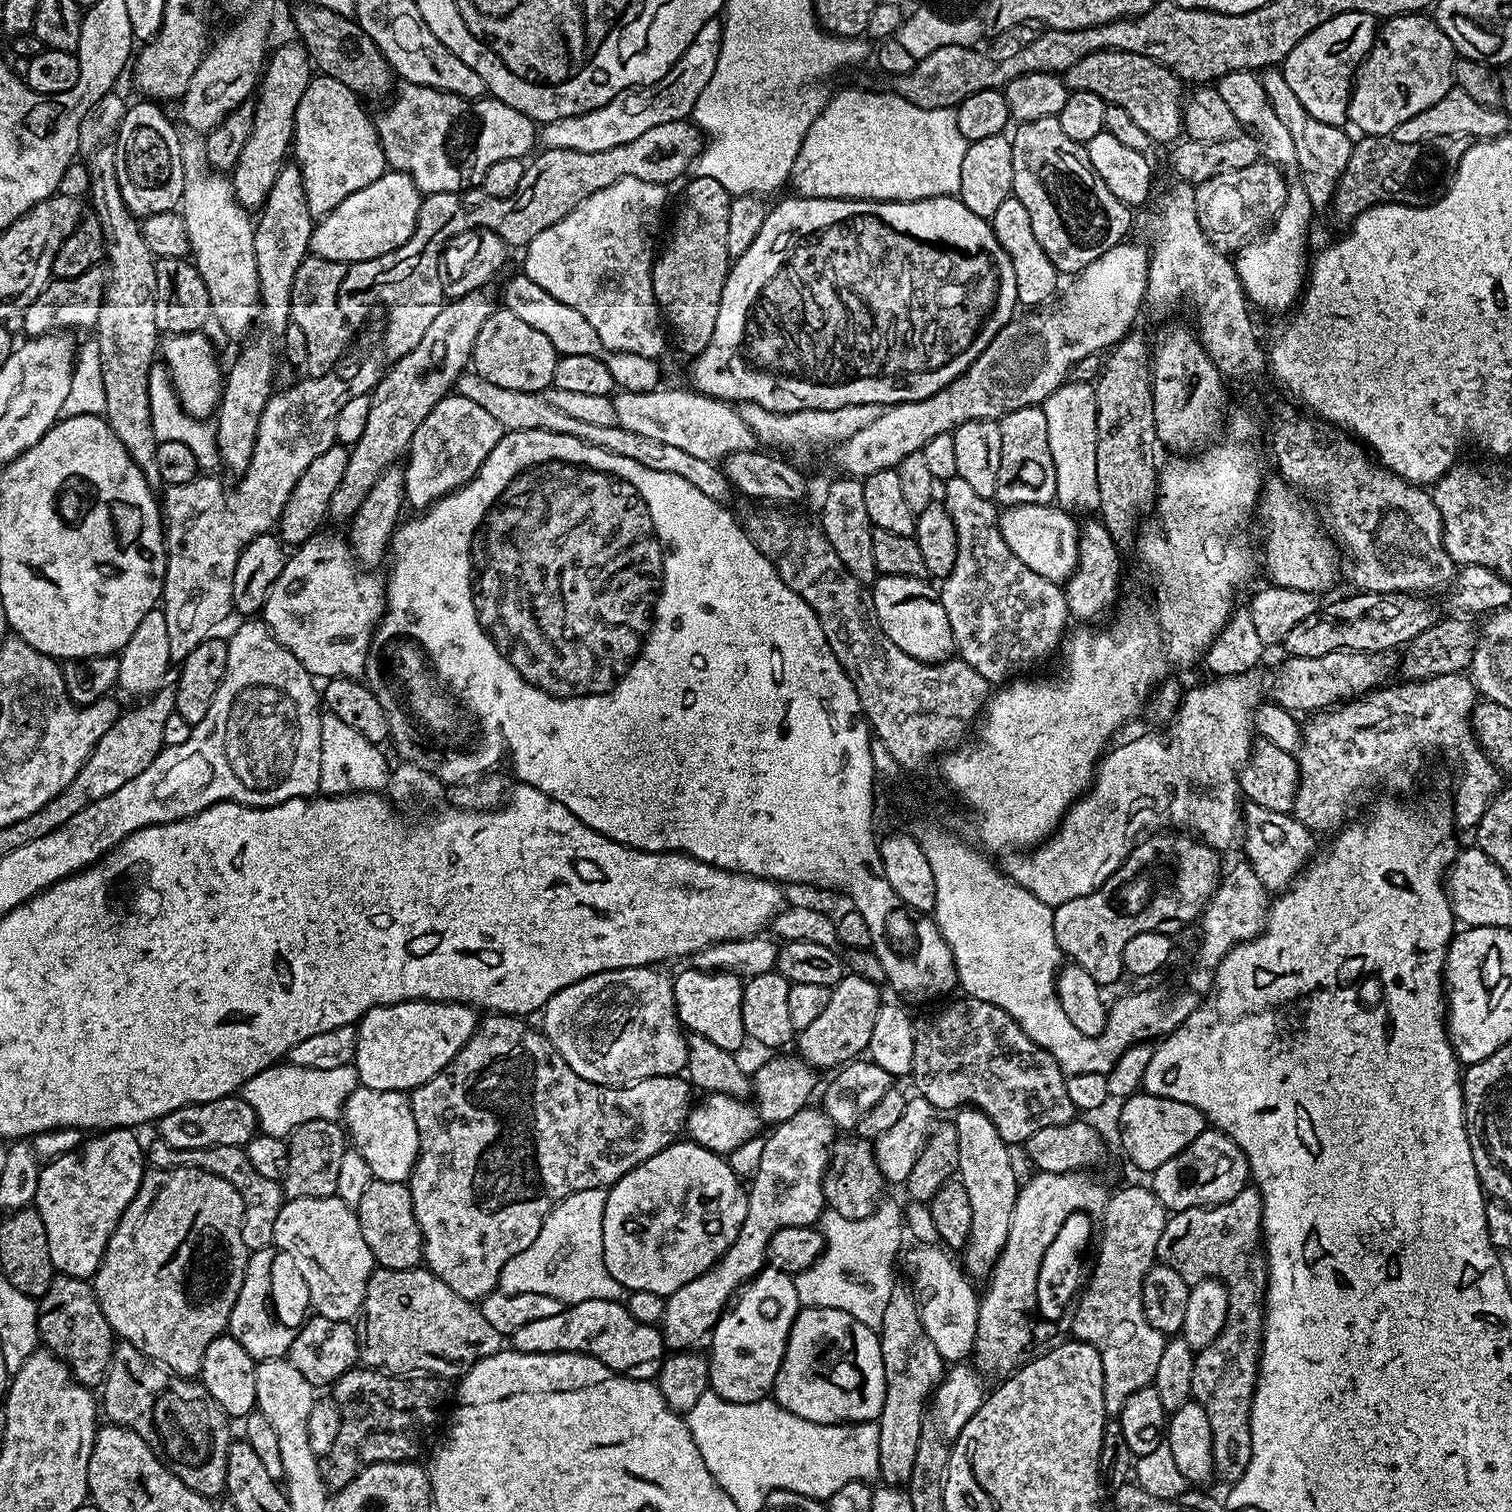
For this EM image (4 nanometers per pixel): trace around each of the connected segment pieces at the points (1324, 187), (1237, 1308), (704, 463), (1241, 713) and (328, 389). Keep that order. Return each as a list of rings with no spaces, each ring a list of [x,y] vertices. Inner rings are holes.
[[[1274,66],[1265,69],[1261,81],[1276,116],[1290,130],[1299,168],[1302,171],[1303,182],[1306,186],[1306,194],[1310,197],[1310,206],[1318,212],[1322,208],[1327,209],[1331,205],[1333,194],[1336,192],[1338,178],[1341,177],[1346,163],[1350,160],[1353,139],[1349,138],[1343,127],[1330,126],[1329,123],[1319,122],[1313,115],[1310,115],[1295,97],[1294,90],[1291,90],[1290,86],[1287,85],[1281,69]]]
[[[1246,1186],[1238,1194],[1234,1194],[1234,1198],[1230,1198],[1221,1204],[1213,1204],[1210,1208],[1191,1208],[1190,1210],[1171,1213],[1166,1222],[1166,1226],[1162,1230],[1162,1234],[1158,1238],[1158,1246],[1156,1247],[1157,1261],[1166,1266],[1170,1266],[1170,1270],[1182,1274],[1182,1278],[1189,1286],[1202,1282],[1203,1280],[1220,1280],[1228,1291],[1226,1322],[1222,1326],[1218,1338],[1214,1338],[1214,1342],[1210,1342],[1210,1346],[1206,1346],[1196,1352],[1196,1361],[1194,1362],[1194,1370],[1192,1371],[1192,1399],[1197,1400],[1198,1403],[1200,1403],[1202,1410],[1206,1410],[1206,1418],[1210,1418],[1212,1453],[1214,1454],[1214,1466],[1216,1467],[1215,1475],[1219,1477],[1219,1479],[1221,1476],[1222,1479],[1228,1480],[1227,1482],[1235,1482],[1238,1478],[1242,1478],[1246,1466],[1250,1466],[1250,1454],[1252,1453],[1250,1410],[1252,1409],[1252,1399],[1254,1398],[1254,1390],[1256,1389],[1256,1373],[1260,1370],[1260,1340],[1264,1337],[1264,1292],[1268,1288],[1268,1262],[1264,1254],[1264,1246],[1262,1243],[1262,1233],[1260,1230],[1261,1218],[1262,1202],[1260,1201],[1260,1193],[1256,1191],[1255,1187]]]
[[[466,370],[457,378],[454,385],[455,395],[470,398],[482,410],[489,414],[502,426],[505,432],[521,432],[522,430],[550,430],[550,434],[570,434],[588,445],[598,446],[600,449],[610,450],[612,453],[631,458],[648,469],[659,470],[662,473],[678,474],[686,479],[692,486],[697,486],[702,494],[714,498],[720,503],[727,503],[728,498],[734,494],[734,489],[726,478],[724,471],[713,461],[696,458],[686,450],[676,449],[664,442],[655,441],[654,438],[643,437],[615,424],[610,426],[591,425],[590,422],[570,418],[556,406],[550,406],[547,395],[526,390],[506,390],[506,386],[498,386],[494,382],[486,382],[475,370]]]
[[[1244,674],[1222,676],[1209,679],[1209,684],[1201,688],[1192,688],[1189,692],[1187,689],[1174,719],[1167,725],[1168,744],[1160,736],[1136,736],[1125,744],[1117,743],[1111,750],[1105,751],[1096,766],[1090,787],[1069,808],[1059,828],[1031,850],[1009,851],[1003,857],[1004,875],[1018,882],[1018,886],[1030,890],[1038,902],[1046,902],[1054,910],[1060,904],[1090,894],[1124,865],[1134,847],[1132,835],[1150,827],[1152,820],[1158,819],[1160,812],[1167,810],[1168,784],[1176,788],[1192,788],[1188,812],[1200,819],[1199,839],[1211,844],[1221,854],[1227,854],[1235,844],[1237,847],[1242,840],[1240,769],[1247,764],[1254,747],[1252,714],[1258,704],[1256,684],[1248,678]]]
[[[368,360],[365,364],[360,364],[353,370],[352,376],[348,376],[343,380],[337,374],[329,374],[327,376],[308,376],[300,380],[297,384],[292,384],[284,393],[273,394],[266,402],[266,406],[262,410],[262,418],[258,422],[258,434],[254,442],[254,450],[250,462],[246,466],[246,470],[239,477],[240,480],[236,484],[233,492],[227,492],[224,484],[219,480],[216,474],[200,474],[196,479],[186,482],[185,484],[167,485],[162,492],[162,519],[166,525],[166,547],[168,549],[168,565],[166,566],[166,611],[168,613],[168,629],[170,630],[170,658],[173,662],[183,662],[190,654],[190,650],[194,650],[194,646],[198,646],[202,641],[209,639],[213,635],[212,632],[228,615],[233,615],[232,595],[234,594],[234,570],[238,566],[238,558],[242,554],[245,546],[254,538],[271,533],[277,527],[282,510],[286,506],[286,502],[290,498],[290,494],[294,490],[294,486],[298,482],[298,478],[302,478],[302,474],[306,470],[306,466],[310,466],[310,462],[314,462],[314,458],[318,458],[318,454],[326,454],[326,450],[337,447],[338,441],[334,425],[338,422],[338,410],[342,410],[342,406],[346,406],[346,402],[350,402],[350,398],[355,396],[367,396],[371,393],[375,384],[380,381],[382,368],[379,368],[374,361]]]

